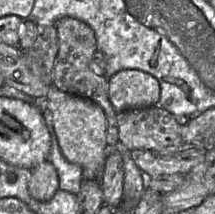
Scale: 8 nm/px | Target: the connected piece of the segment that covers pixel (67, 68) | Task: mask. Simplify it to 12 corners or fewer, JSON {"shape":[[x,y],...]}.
{"shape":[[60,18],[53,84],[103,109],[107,144],[119,143],[108,79],[91,68],[95,33]]}

